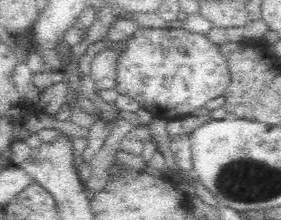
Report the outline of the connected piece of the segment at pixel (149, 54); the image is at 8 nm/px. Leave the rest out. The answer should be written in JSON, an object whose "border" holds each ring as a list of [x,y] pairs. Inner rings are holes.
{"border":[[[143,29],[123,42],[118,59],[117,92],[130,95],[138,101],[141,107],[151,111],[153,115],[165,121],[182,118],[196,113],[196,109],[204,109],[208,101],[224,95],[230,85],[230,69],[225,57],[218,51],[219,47],[204,35],[191,33],[186,29]]]}

